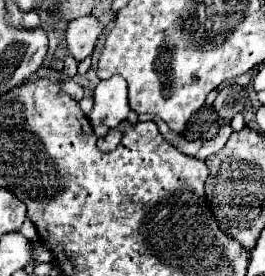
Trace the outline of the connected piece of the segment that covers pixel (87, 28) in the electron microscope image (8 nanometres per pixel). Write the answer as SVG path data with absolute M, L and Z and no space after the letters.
M80 17L80 19L74 19L70 21L68 25L68 31L66 31L66 41L68 41L68 53L76 59L76 61L82 61L86 59L94 45L96 45L96 39L98 35L102 33L102 25L98 25L98 21L94 17Z

